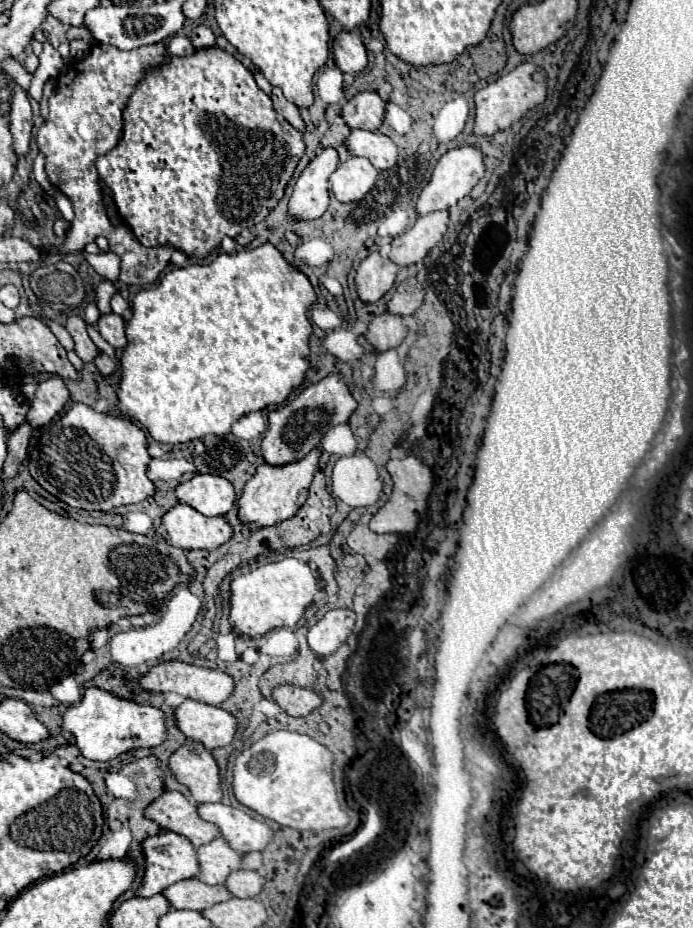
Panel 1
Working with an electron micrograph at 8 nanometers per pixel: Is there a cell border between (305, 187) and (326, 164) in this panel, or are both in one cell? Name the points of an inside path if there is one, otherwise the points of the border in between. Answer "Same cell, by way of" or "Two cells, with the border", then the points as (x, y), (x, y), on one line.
Same cell, by way of (316, 177)

